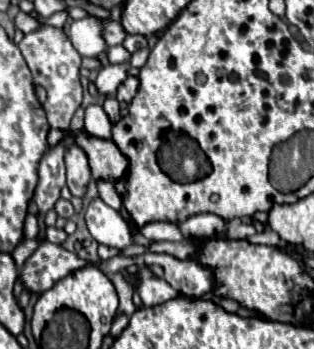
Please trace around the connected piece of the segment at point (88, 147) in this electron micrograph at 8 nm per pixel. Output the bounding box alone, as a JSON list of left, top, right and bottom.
[75,132,129,182]

